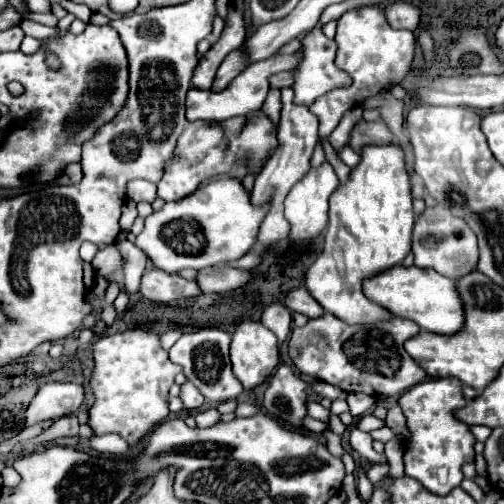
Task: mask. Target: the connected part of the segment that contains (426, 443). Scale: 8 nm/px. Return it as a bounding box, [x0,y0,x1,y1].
[399,378,475,496]

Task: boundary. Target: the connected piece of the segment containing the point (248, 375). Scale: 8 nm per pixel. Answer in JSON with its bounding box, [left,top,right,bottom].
[231,322,279,390]

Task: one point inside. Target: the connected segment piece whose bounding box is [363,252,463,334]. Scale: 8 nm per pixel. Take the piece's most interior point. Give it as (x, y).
(424, 296)

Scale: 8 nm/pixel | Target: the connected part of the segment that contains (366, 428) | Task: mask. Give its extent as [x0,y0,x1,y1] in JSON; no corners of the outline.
[355,414,385,432]

